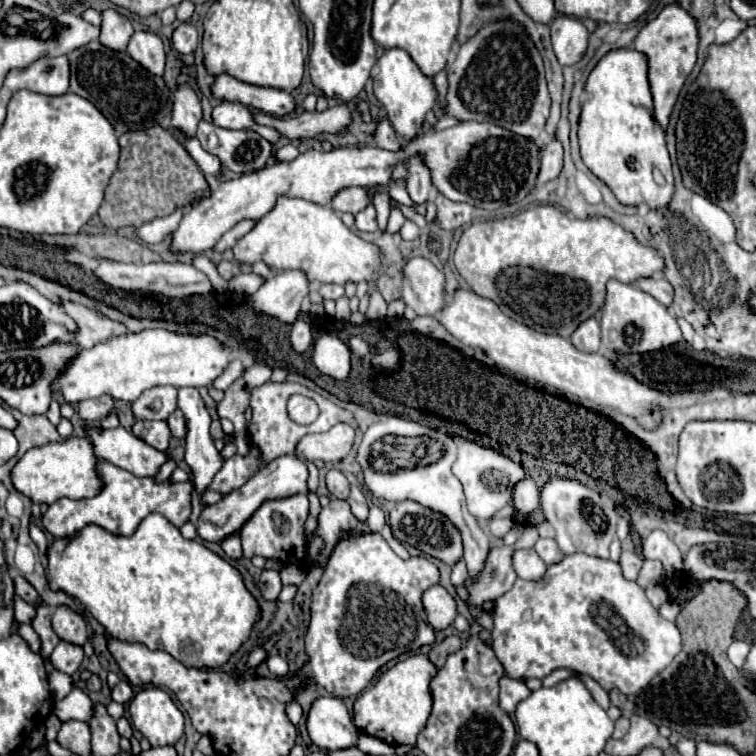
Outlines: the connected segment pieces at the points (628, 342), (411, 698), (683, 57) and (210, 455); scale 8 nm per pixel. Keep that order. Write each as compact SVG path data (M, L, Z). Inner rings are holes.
M609 280L607 298L601 316L601 342L607 350L619 354L645 354L681 342L681 328L669 310L659 304L651 294L633 284Z
M423 654L409 656L407 660L397 662L393 668L383 672L379 682L365 690L353 704L353 722L355 726L379 740L399 746L399 744L415 744L417 734L425 728L427 718L431 714L431 690L429 684L437 668Z
M667 4L657 18L647 22L641 32L637 34L633 48L647 54L649 58L649 84L653 92L653 102L655 102L655 120L667 128L669 116L673 110L673 104L681 92L681 86L685 84L685 78L695 66L697 60L697 20L679 4Z
M179 388L177 390L177 408L187 420L185 434L185 462L193 468L193 482L199 494L205 492L215 472L221 468L223 458L213 446L209 434L211 416L205 410L205 404L197 388Z

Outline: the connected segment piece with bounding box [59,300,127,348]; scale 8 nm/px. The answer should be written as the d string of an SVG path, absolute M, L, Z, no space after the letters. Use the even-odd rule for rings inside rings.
M61 300L59 302L61 310L71 316L79 328L79 332L75 332L75 342L81 348L93 348L95 344L107 340L109 336L117 336L127 332L123 324L113 322L113 320L105 320L103 316L97 316L97 312L77 304L77 302L69 302L69 300Z

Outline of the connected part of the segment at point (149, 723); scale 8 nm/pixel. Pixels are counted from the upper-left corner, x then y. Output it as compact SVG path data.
M161 688L141 690L129 704L133 726L149 740L151 746L175 744L183 734L185 718Z

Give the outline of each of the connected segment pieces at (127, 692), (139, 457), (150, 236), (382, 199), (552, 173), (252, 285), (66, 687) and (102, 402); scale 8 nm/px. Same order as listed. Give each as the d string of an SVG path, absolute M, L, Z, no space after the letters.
M121 680L121 682L113 688L113 700L119 702L119 704L125 704L125 702L129 702L131 698L133 698L133 690L131 690L129 682L127 682L127 680Z
M123 426L115 430L87 430L91 442L95 444L95 454L119 468L129 470L135 476L155 476L159 468L167 462L167 454L147 446L143 440L135 438Z
M175 210L171 216L165 216L165 218L155 218L151 222L145 222L137 228L137 236L145 242L145 244L159 244L163 242L169 234L175 232L175 228L179 226L183 218L183 210Z
M373 194L375 198L375 208L377 208L377 220L379 220L379 228L385 230L387 228L387 218L389 218L389 196L387 194Z
M551 140L541 152L537 182L549 182L549 180L557 178L561 168L563 168L563 148L557 140Z
M254 273L240 274L229 281L228 288L237 294L251 295L259 289L264 281L263 277Z
M45 660L45 669L48 674L50 690L53 692L56 700L62 700L72 690L72 678L56 670L50 661Z
M99 396L91 400L81 400L79 402L79 416L87 422L103 420L113 408L113 398L111 396Z

